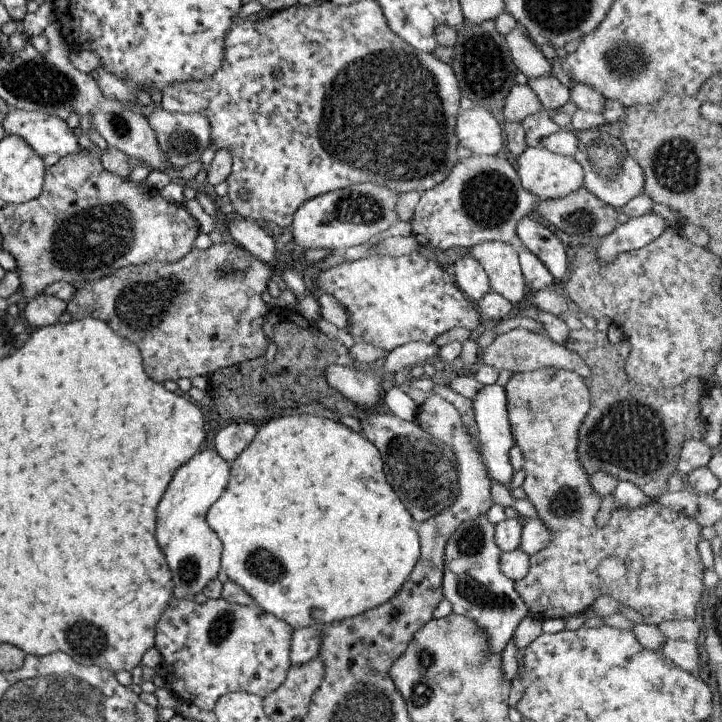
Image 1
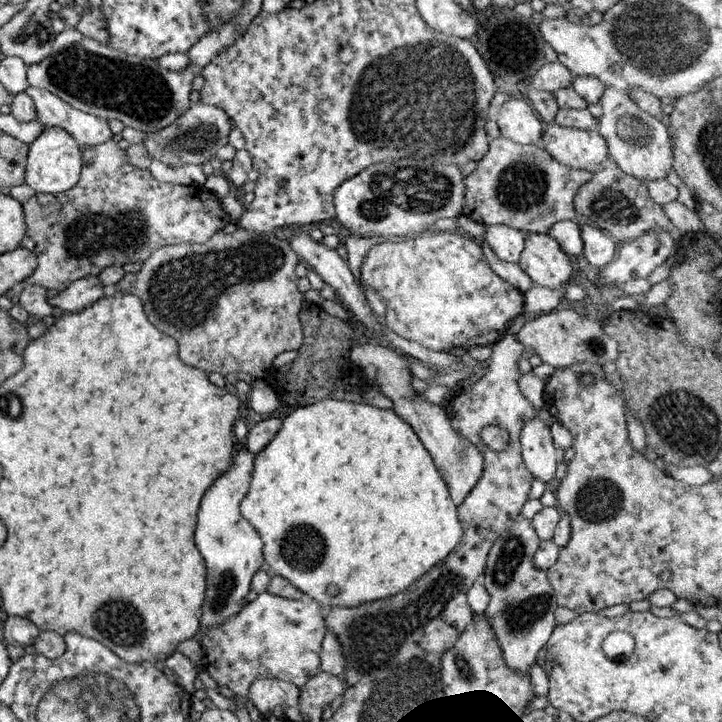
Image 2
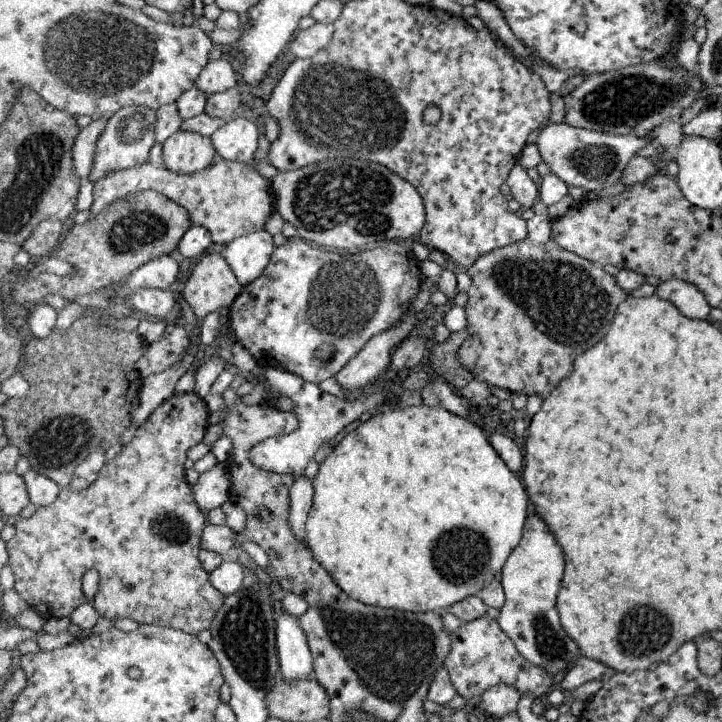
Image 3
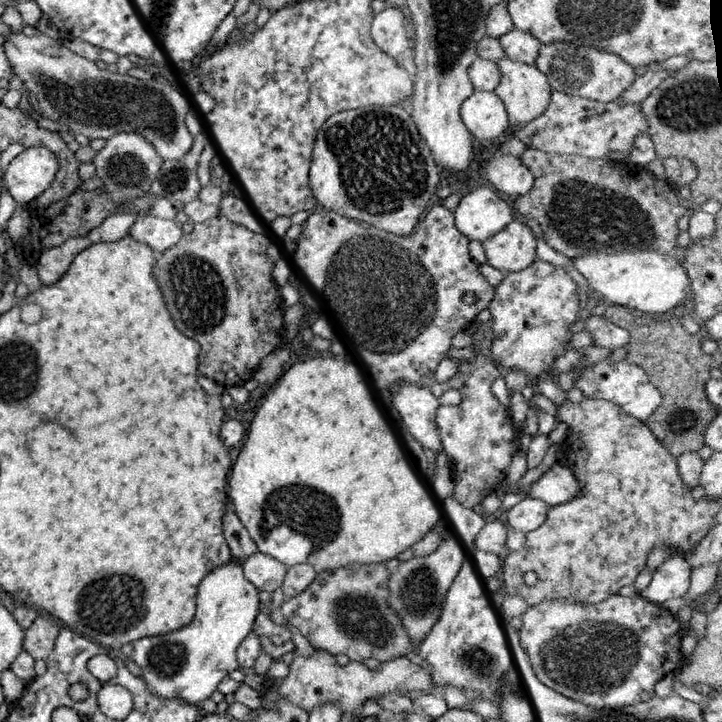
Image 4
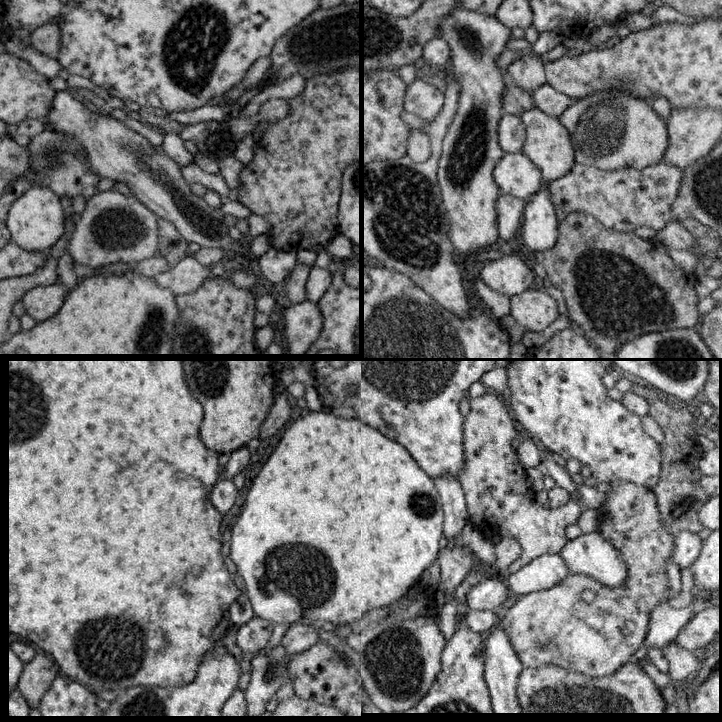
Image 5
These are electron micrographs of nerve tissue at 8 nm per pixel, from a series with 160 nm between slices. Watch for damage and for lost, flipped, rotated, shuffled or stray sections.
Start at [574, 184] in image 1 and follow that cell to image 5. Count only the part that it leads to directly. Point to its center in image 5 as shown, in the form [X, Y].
[548, 145]

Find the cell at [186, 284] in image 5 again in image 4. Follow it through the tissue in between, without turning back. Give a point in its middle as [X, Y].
[158, 234]

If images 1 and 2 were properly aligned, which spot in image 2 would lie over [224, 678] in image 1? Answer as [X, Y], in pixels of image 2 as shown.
[264, 665]

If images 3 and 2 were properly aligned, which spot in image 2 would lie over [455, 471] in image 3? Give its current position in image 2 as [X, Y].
[304, 458]

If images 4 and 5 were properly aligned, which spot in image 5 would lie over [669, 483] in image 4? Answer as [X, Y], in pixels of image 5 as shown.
[676, 552]

